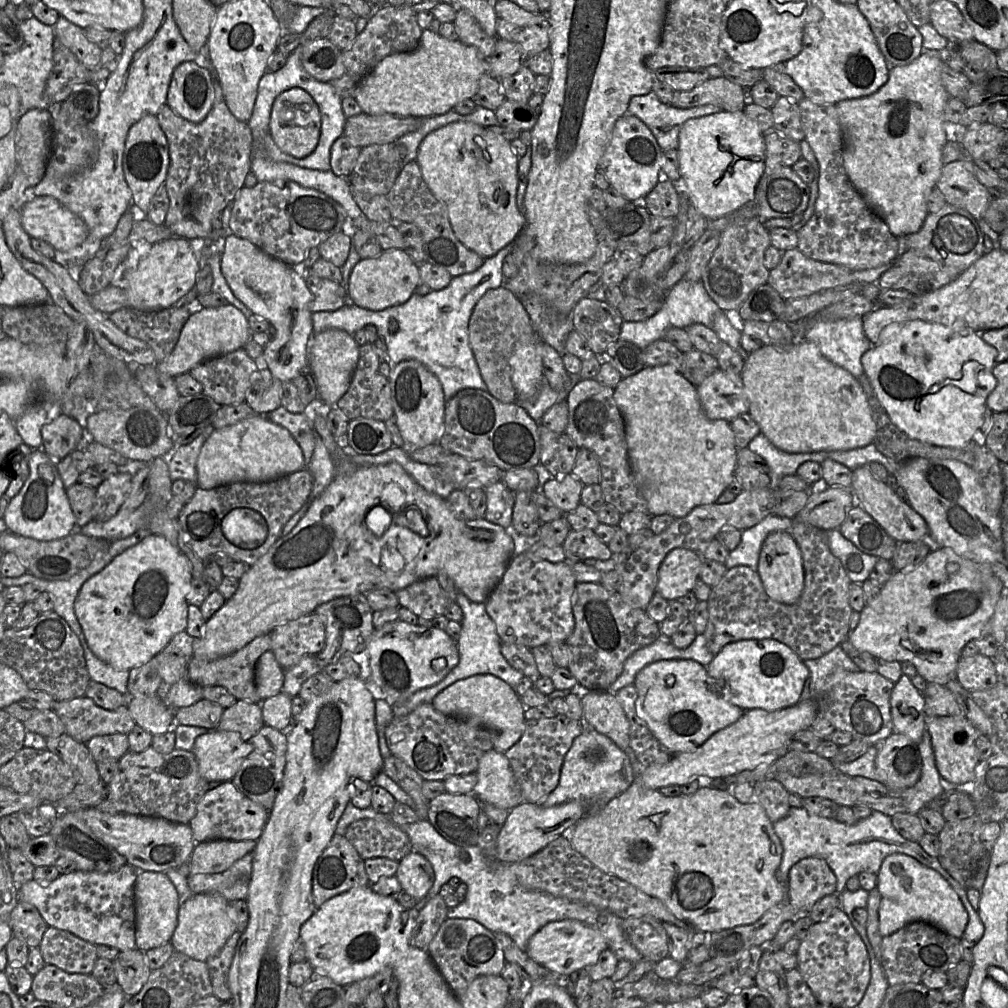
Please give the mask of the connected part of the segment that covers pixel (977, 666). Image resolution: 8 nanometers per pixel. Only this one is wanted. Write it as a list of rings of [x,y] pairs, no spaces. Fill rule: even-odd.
[[[980,653],[971,657],[960,658],[955,678],[969,692],[987,690],[997,683],[992,658]]]

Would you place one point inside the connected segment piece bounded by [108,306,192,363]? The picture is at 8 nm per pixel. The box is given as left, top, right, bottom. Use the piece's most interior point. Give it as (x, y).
(160, 329)

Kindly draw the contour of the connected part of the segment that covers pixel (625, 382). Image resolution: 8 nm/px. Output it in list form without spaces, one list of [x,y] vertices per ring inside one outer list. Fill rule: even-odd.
[[[668,364],[661,366],[645,366],[634,375],[622,378],[616,388],[614,388],[613,398],[625,423],[628,459],[633,478],[641,495],[647,502],[649,515],[654,517],[656,515],[669,514],[674,518],[681,518],[686,516],[697,506],[715,503],[723,491],[727,489],[737,466],[738,448],[735,444],[735,437],[730,427],[730,422],[723,419],[711,420],[707,418],[700,403],[696,387],[678,370]]]

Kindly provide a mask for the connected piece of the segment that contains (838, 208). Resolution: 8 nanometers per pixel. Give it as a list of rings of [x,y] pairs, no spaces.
[[[805,96],[798,102],[801,126],[819,165],[818,197],[809,221],[797,230],[797,248],[808,258],[844,266],[850,271],[876,268],[890,262],[897,254],[898,240],[889,227],[854,188],[843,164],[844,140],[835,105],[816,105]]]

